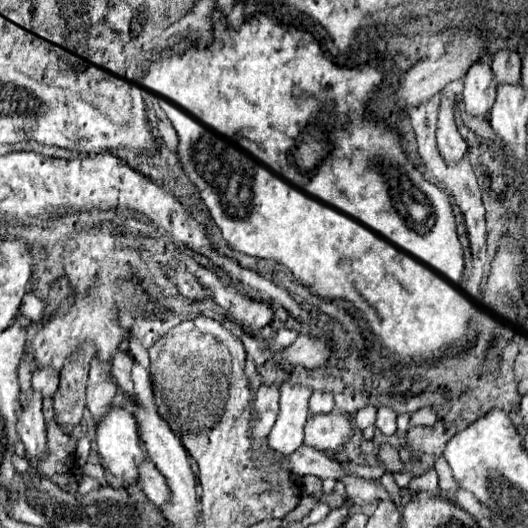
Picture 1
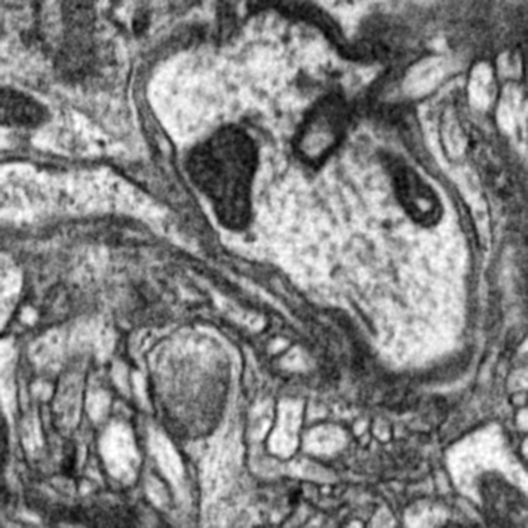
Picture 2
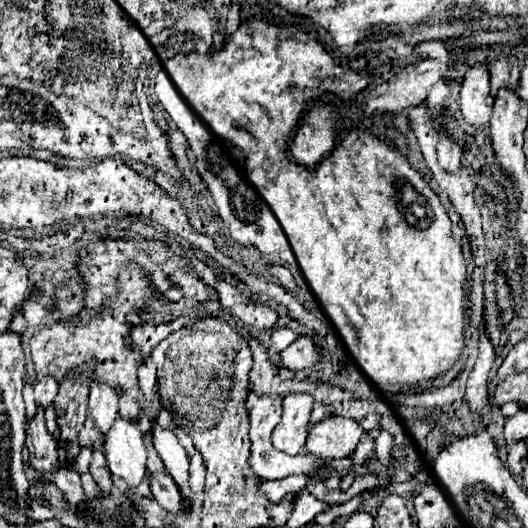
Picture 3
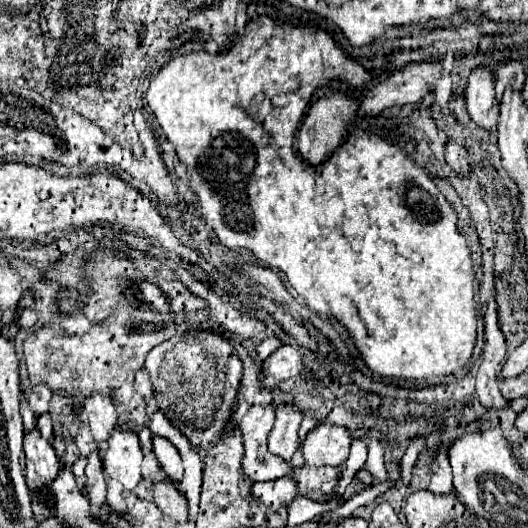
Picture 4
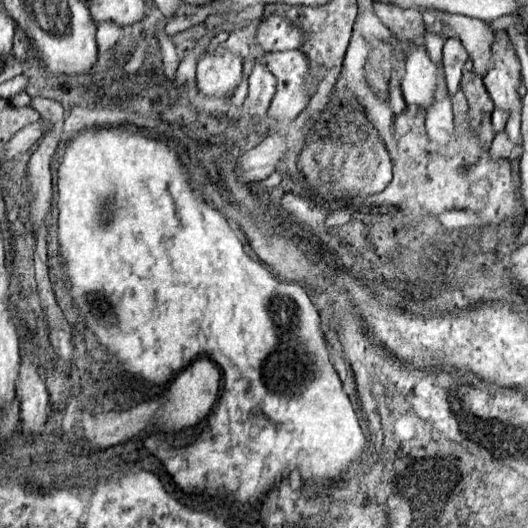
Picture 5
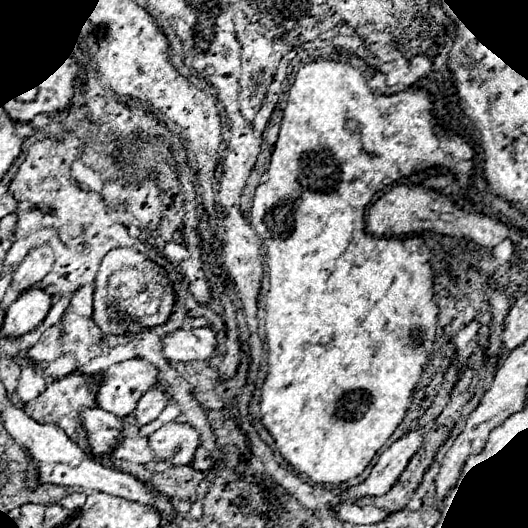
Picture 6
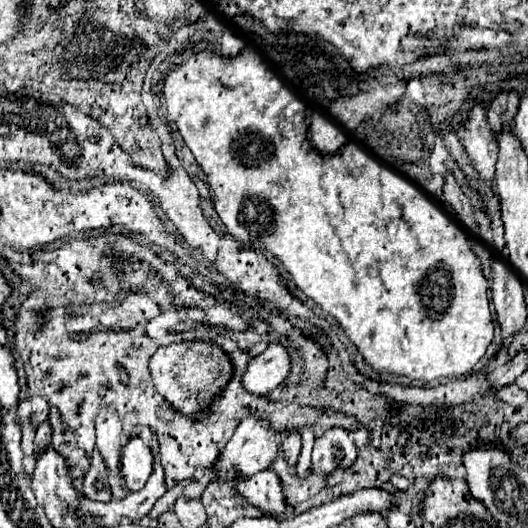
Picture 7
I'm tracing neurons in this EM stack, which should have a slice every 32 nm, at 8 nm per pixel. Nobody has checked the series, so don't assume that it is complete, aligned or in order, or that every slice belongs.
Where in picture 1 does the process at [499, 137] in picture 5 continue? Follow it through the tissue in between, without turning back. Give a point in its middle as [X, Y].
[47, 380]

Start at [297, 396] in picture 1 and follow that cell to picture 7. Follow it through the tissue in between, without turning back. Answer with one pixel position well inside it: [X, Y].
[293, 444]

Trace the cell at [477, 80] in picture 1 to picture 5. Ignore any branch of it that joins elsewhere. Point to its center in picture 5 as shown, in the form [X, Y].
[31, 391]

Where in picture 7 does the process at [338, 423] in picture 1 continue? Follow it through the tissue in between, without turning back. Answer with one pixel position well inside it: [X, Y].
[333, 450]

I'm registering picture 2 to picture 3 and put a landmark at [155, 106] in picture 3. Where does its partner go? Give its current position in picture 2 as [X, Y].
[145, 113]

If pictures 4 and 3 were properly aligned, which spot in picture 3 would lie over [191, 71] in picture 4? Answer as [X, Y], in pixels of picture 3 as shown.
[182, 78]

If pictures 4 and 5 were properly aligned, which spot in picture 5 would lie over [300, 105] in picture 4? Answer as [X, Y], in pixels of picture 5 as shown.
[214, 419]

